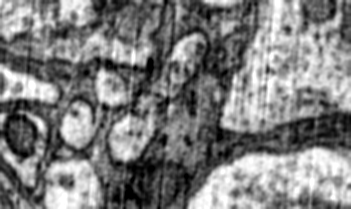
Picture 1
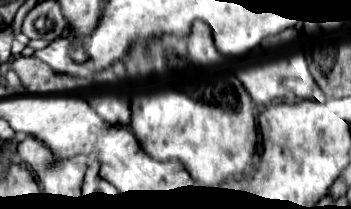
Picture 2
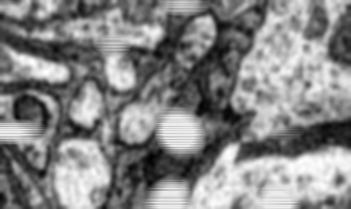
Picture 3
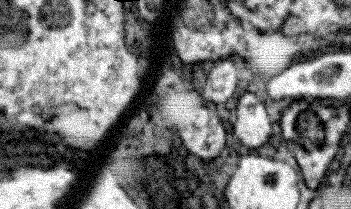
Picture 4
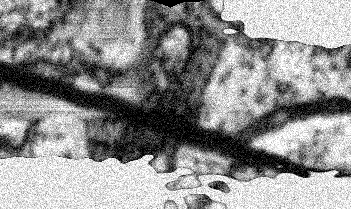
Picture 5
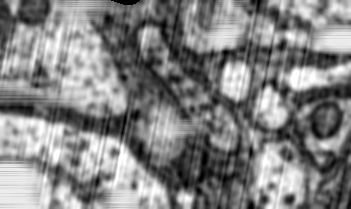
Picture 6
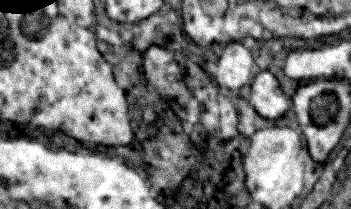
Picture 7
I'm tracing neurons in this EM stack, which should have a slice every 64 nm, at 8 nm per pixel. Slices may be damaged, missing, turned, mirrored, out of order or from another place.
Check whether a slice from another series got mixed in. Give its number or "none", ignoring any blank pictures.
2

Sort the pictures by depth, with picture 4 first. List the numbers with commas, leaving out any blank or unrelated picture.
4, 1, 3, 7, 5, 6

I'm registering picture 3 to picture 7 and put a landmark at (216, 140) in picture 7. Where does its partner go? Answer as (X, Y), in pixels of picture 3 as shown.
(140, 144)

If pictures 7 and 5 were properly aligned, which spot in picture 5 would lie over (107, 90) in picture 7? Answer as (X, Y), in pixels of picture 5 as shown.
(223, 75)

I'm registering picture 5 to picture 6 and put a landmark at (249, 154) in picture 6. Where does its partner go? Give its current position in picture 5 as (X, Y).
(91, 120)

